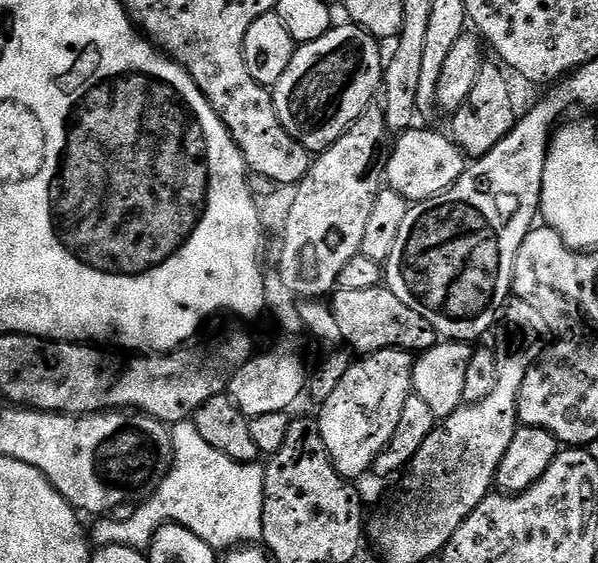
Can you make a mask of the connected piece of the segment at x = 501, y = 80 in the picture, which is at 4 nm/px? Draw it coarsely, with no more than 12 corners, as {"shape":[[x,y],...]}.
{"shape":[[499,64],[482,67],[450,117],[452,141],[472,159],[518,120]]}

